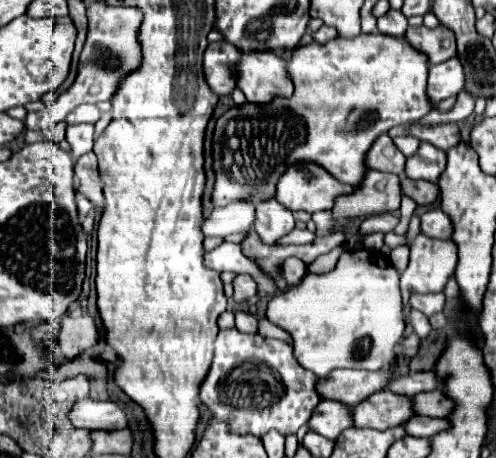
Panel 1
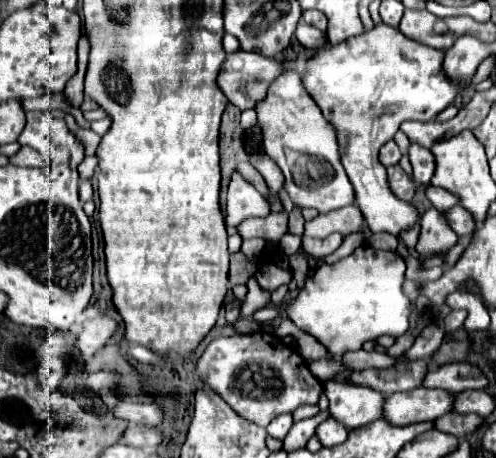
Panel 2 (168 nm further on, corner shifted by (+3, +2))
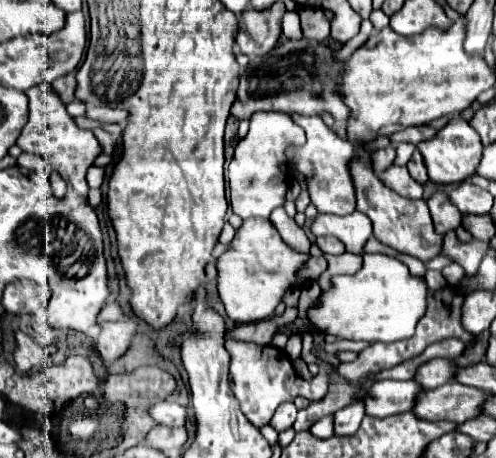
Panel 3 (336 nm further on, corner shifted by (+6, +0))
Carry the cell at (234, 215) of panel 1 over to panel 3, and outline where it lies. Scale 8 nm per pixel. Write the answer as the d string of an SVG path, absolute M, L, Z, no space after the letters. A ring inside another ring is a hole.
M256 112L250 118L248 134L238 142L234 158L228 166L230 182L230 206L240 218L268 218L278 206L284 206L288 192L288 162L284 150L288 146L300 146L306 142L304 130L282 112Z

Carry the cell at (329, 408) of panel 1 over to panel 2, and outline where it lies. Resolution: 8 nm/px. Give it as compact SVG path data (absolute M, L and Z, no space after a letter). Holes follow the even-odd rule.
M337 380L325 382L325 392L329 398L331 418L349 430L369 424L381 416L381 400L385 400L385 396L379 392Z

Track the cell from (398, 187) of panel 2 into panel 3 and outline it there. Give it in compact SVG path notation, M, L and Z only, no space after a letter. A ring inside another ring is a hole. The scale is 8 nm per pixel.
M388 166L382 174L380 180L386 182L386 186L394 192L398 192L404 198L422 198L422 184L418 184L414 178L410 178L406 166Z

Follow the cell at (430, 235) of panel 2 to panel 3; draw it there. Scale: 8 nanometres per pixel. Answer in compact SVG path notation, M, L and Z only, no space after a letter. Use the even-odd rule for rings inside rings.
M436 192L434 196L430 196L426 200L432 220L434 220L434 228L438 230L438 234L446 234L452 228L458 228L462 222L462 214L460 210L450 202L446 192Z

